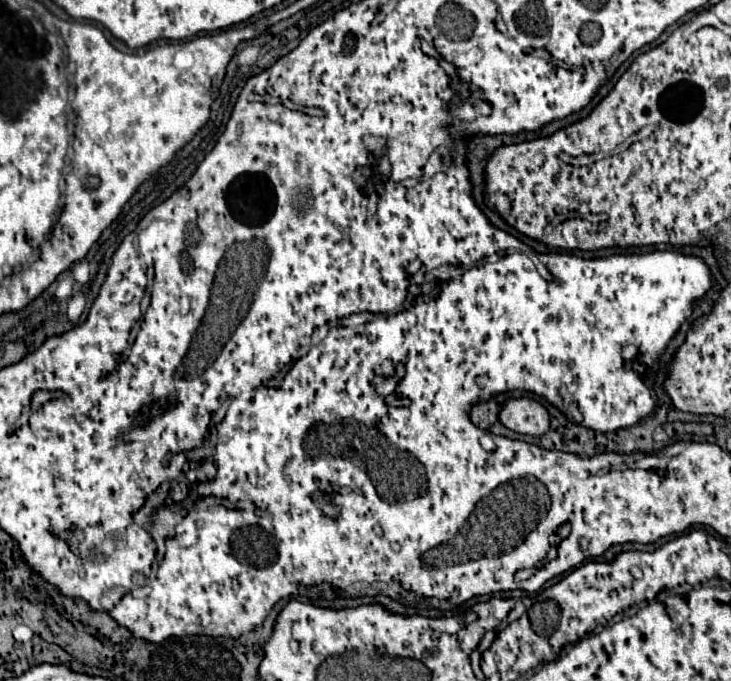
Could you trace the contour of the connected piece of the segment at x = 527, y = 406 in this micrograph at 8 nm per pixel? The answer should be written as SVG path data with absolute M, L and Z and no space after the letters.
M509 398L501 412L499 420L509 430L519 434L545 434L549 430L549 412L547 408L533 398Z

